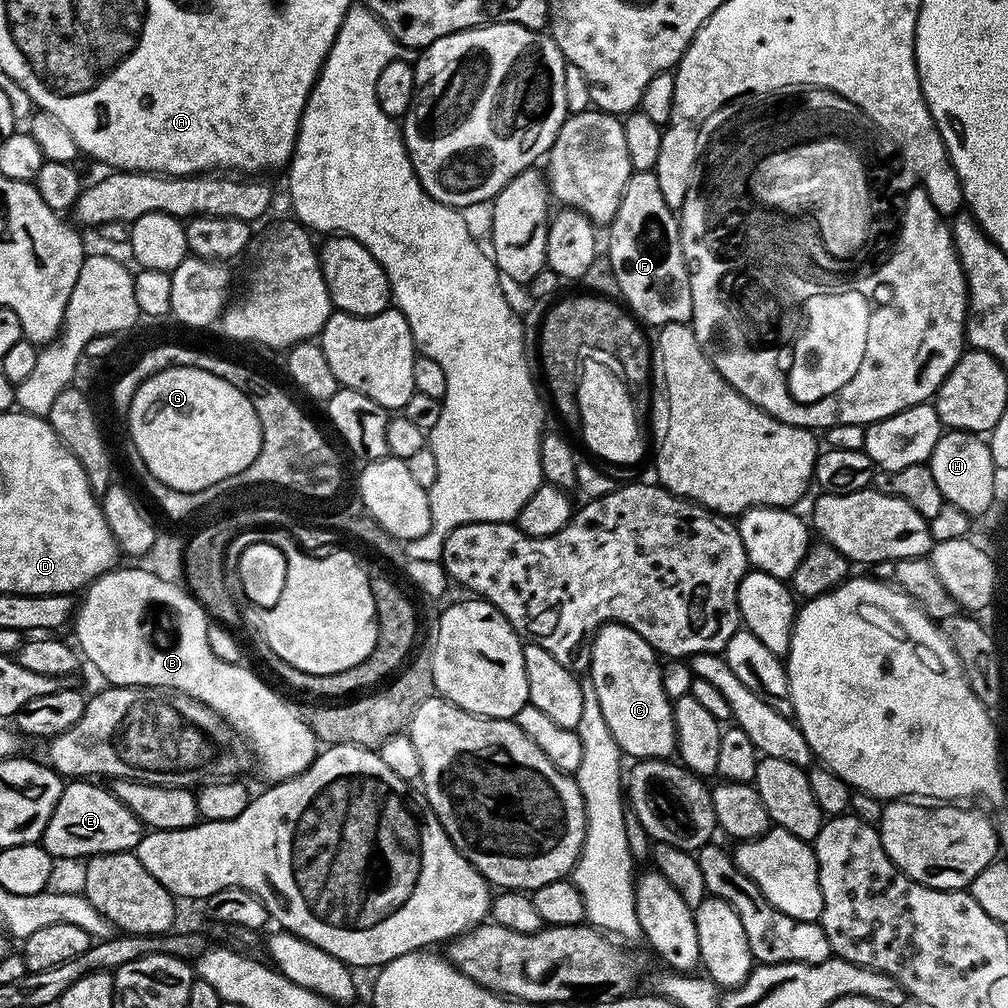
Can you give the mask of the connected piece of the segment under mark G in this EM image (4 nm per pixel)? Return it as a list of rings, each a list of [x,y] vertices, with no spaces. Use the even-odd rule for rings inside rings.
[[[188,362],[182,366],[167,368],[150,378],[146,378],[146,382],[142,382],[142,386],[138,386],[138,390],[130,402],[126,419],[128,419],[128,436],[132,439],[132,444],[136,447],[141,462],[144,463],[145,469],[143,471],[149,476],[158,478],[158,482],[162,482],[166,487],[172,488],[176,492],[206,490],[215,484],[228,482],[231,476],[232,479],[239,477],[240,472],[249,468],[254,462],[254,458],[258,458],[258,450],[262,446],[262,430],[258,422],[258,414],[254,414],[254,406],[250,406],[250,398],[246,398],[246,394],[242,394],[242,390],[238,390],[238,386],[230,386],[230,382],[226,382],[226,378],[218,378],[218,374],[210,374],[199,366],[192,365],[191,368],[191,363]]]

